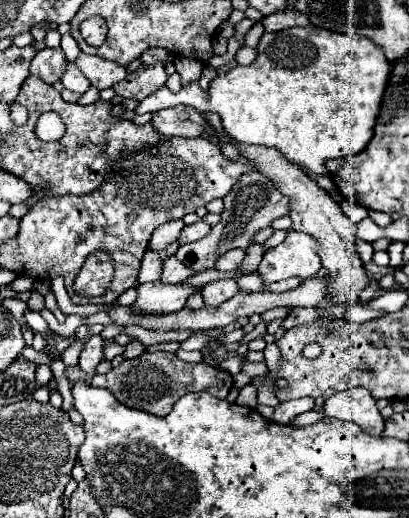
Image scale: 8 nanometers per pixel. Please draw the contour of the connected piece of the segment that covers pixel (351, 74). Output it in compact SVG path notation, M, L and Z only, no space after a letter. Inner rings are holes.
M317 26L263 32L255 62L215 76L207 92L195 81L192 63L194 59L186 57L174 61L181 74L181 92L172 93L163 86L141 100L135 112L147 114L185 104L197 112L219 114L225 132L237 142L277 148L289 162L315 174L327 174L325 160L347 158L367 146L391 72L389 60L369 38Z

